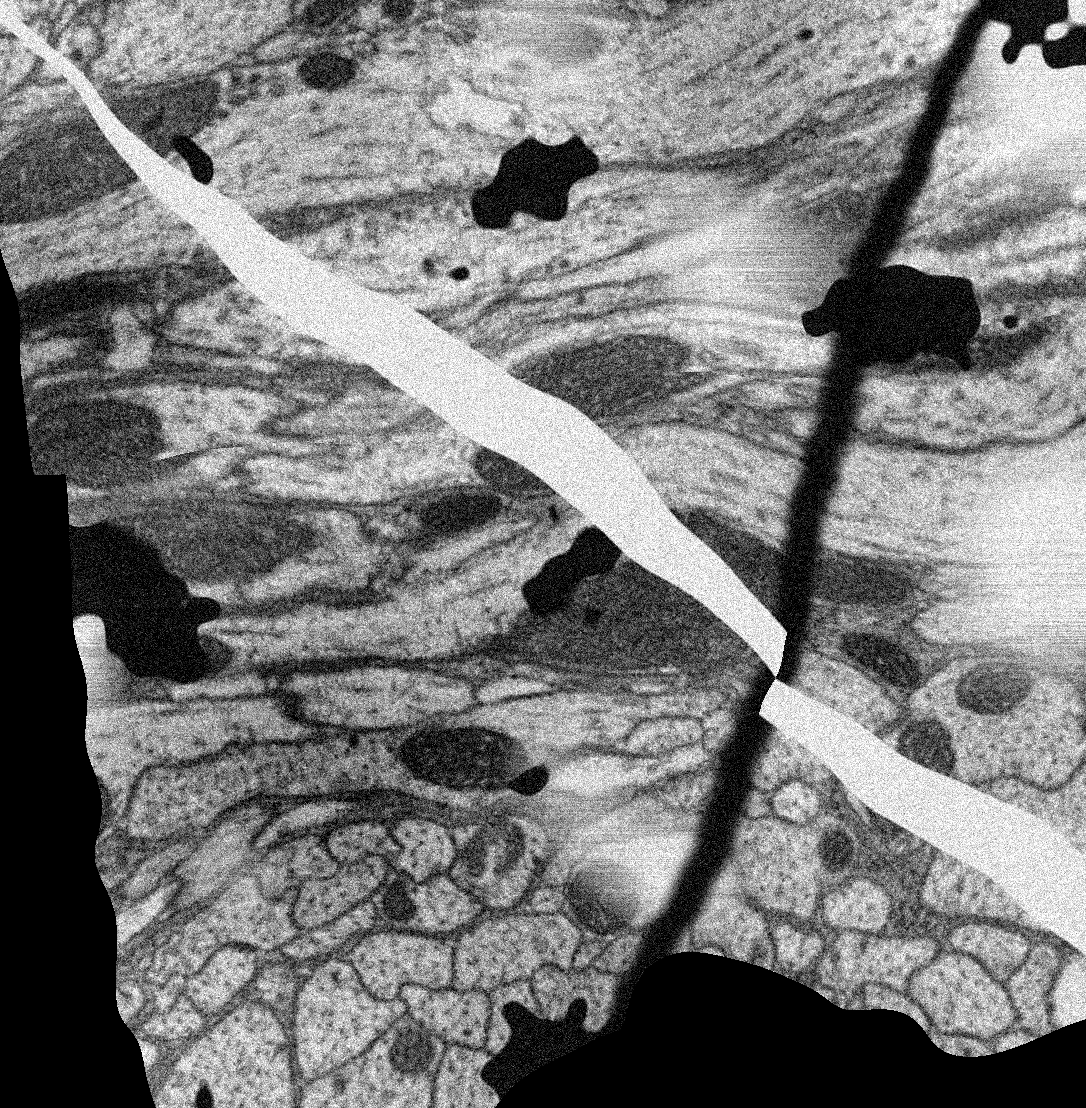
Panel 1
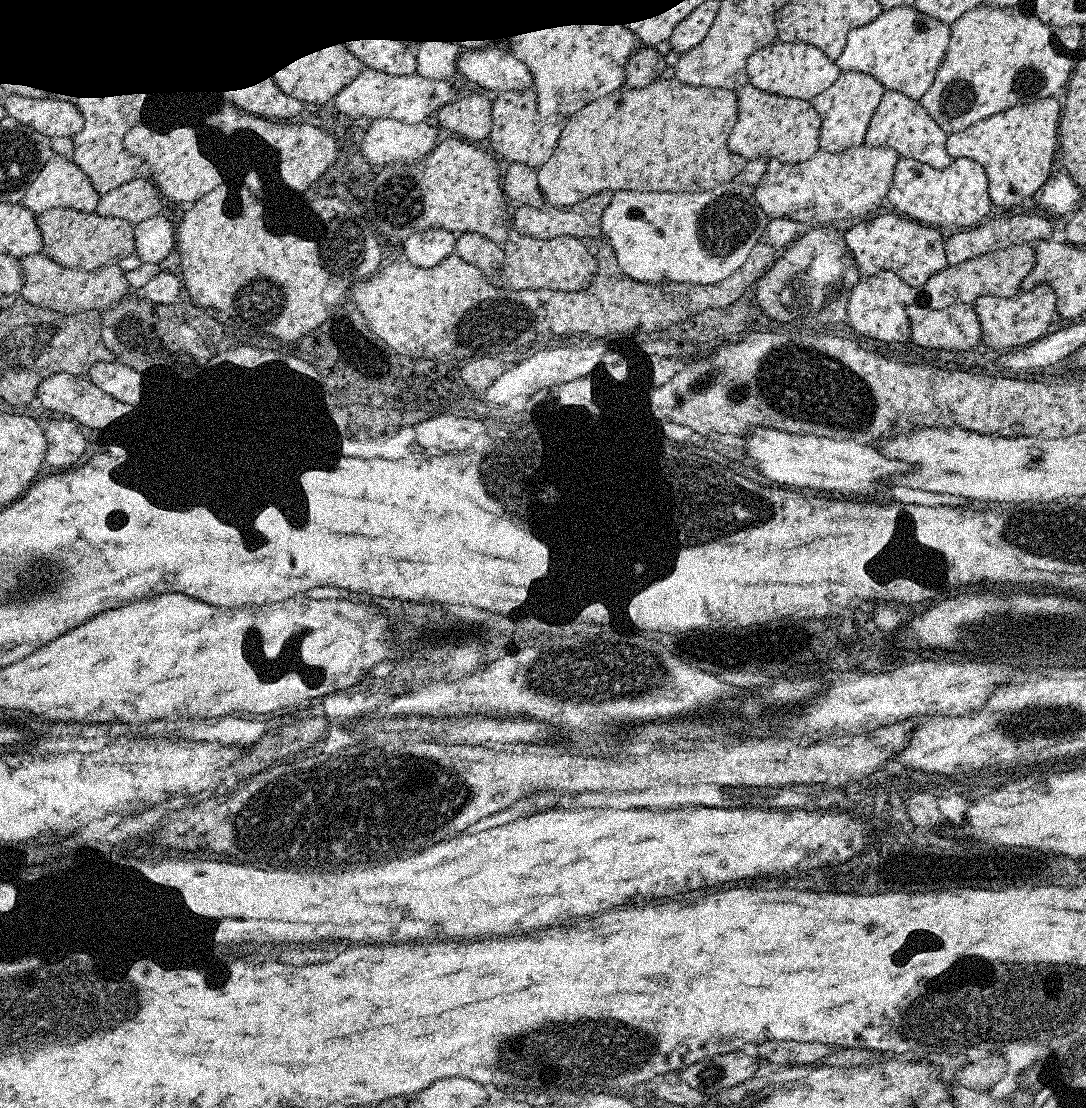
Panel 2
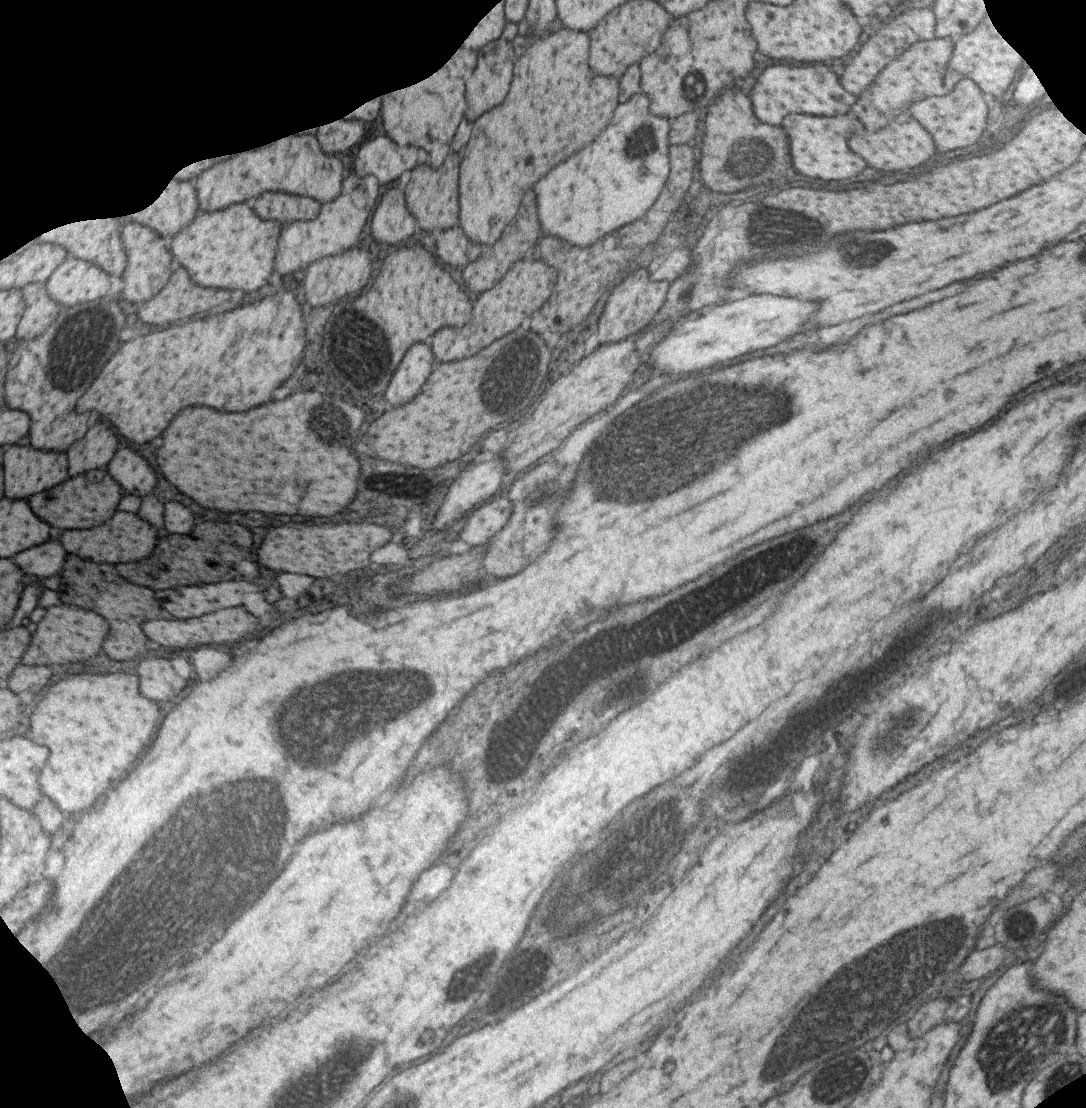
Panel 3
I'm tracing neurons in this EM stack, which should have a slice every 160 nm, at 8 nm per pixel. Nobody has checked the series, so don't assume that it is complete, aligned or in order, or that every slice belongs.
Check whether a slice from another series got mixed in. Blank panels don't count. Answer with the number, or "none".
none

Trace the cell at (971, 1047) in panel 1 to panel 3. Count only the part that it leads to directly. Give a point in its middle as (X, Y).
(297, 164)

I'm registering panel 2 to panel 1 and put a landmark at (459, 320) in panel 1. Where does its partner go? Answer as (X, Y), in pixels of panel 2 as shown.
(724, 781)

